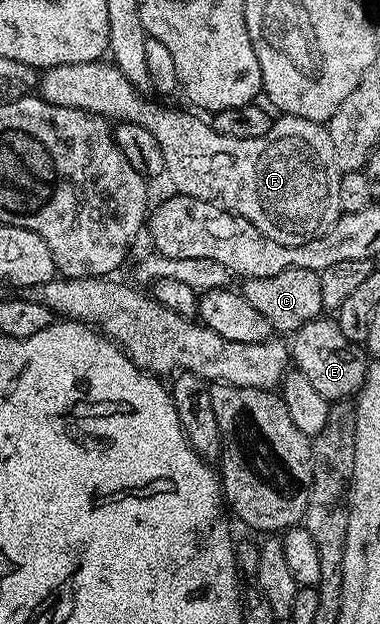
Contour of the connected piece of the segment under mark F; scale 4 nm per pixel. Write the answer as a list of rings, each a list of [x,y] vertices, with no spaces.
[[[104,59],[43,70],[38,93],[58,107],[74,107],[116,123],[129,121],[146,127],[162,143],[162,155],[166,158],[164,172],[177,194],[208,201],[235,213],[254,223],[274,243],[310,243],[338,223],[341,214],[338,183],[342,171],[334,159],[334,142],[321,122],[280,115],[273,120],[270,131],[258,139],[230,139],[218,135],[195,112],[183,113],[147,101],[145,94],[122,75],[115,63]]]

